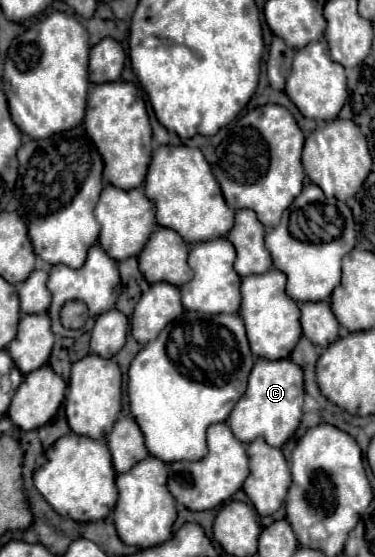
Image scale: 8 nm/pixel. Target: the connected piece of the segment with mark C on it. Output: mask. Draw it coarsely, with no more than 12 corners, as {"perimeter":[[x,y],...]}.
{"perimeter":[[257,360],[227,424],[283,446],[299,426],[303,370]]}

